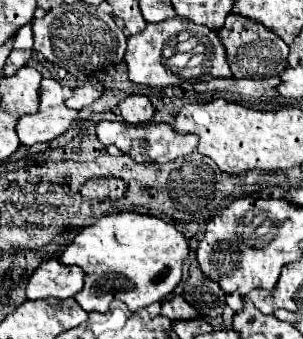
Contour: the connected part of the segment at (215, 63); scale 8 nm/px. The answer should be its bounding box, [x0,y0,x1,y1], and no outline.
[125,16,233,88]

